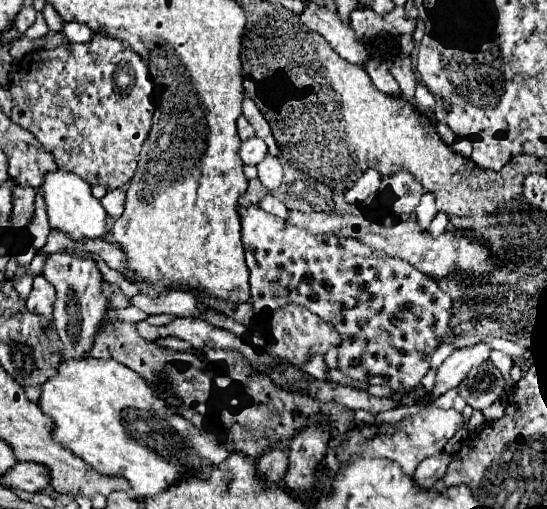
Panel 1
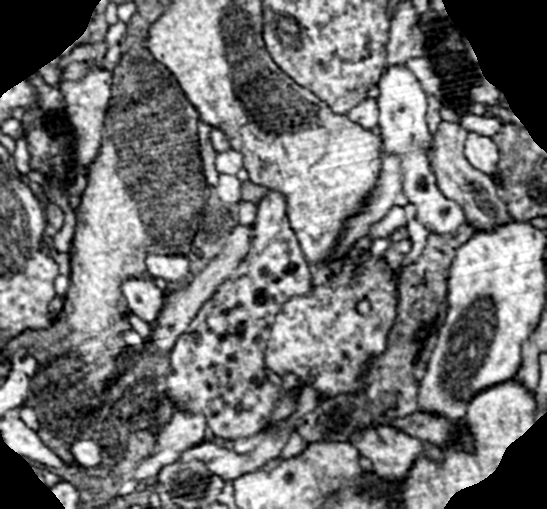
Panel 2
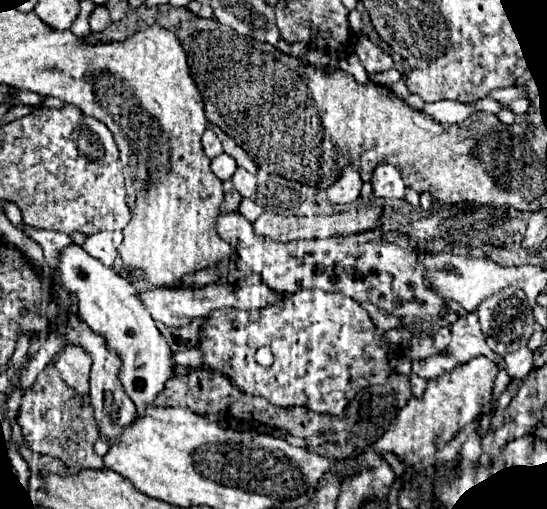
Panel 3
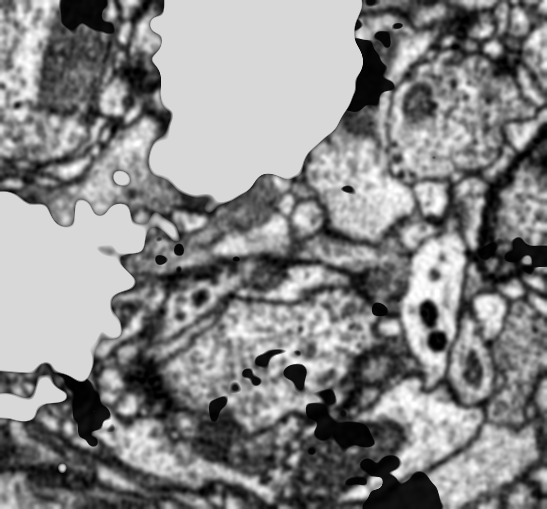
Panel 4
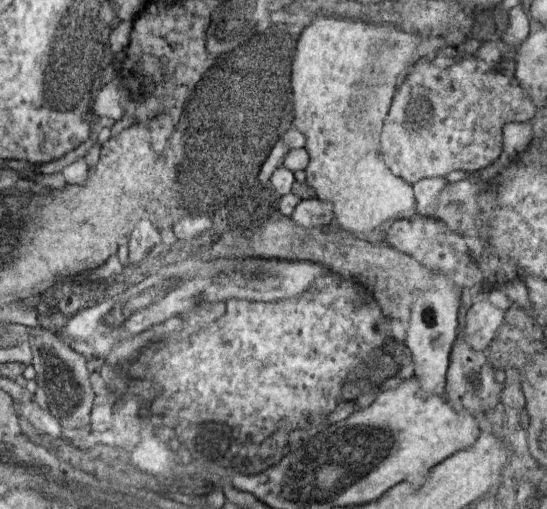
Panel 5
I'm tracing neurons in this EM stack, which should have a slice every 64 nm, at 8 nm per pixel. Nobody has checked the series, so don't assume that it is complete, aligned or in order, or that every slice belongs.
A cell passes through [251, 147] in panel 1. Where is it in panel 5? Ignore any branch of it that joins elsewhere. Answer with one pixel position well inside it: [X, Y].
[298, 160]

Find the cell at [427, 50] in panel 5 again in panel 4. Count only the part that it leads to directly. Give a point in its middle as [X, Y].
[450, 40]

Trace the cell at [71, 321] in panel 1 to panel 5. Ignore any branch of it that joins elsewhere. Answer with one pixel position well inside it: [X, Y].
[471, 387]

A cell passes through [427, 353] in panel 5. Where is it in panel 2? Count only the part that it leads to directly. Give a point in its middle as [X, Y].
[402, 126]

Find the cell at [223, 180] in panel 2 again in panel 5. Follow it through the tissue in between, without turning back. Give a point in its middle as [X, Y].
[283, 180]

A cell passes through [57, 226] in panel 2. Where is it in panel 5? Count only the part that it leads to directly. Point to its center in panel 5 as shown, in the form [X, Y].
[107, 103]

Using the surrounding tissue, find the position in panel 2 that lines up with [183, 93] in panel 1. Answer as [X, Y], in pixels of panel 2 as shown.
[245, 72]

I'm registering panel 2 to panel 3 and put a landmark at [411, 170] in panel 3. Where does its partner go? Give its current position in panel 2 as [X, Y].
[124, 318]

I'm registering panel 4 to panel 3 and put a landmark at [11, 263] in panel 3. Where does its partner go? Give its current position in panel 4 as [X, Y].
[527, 188]

